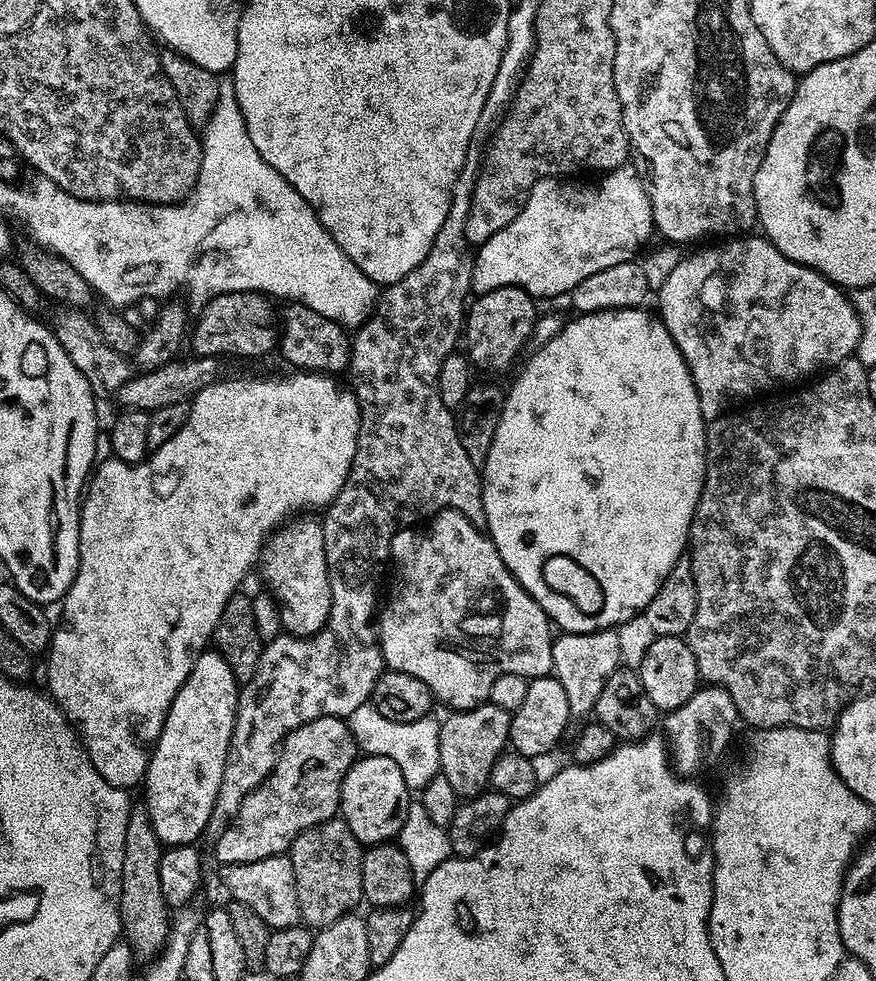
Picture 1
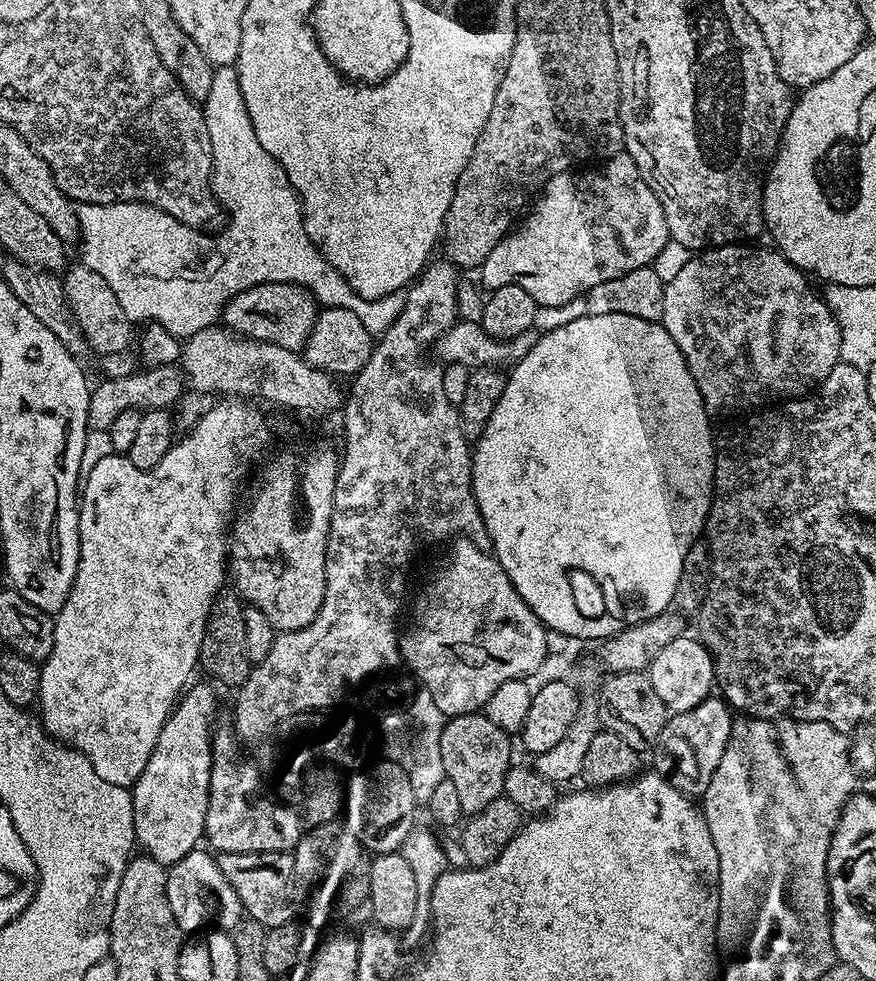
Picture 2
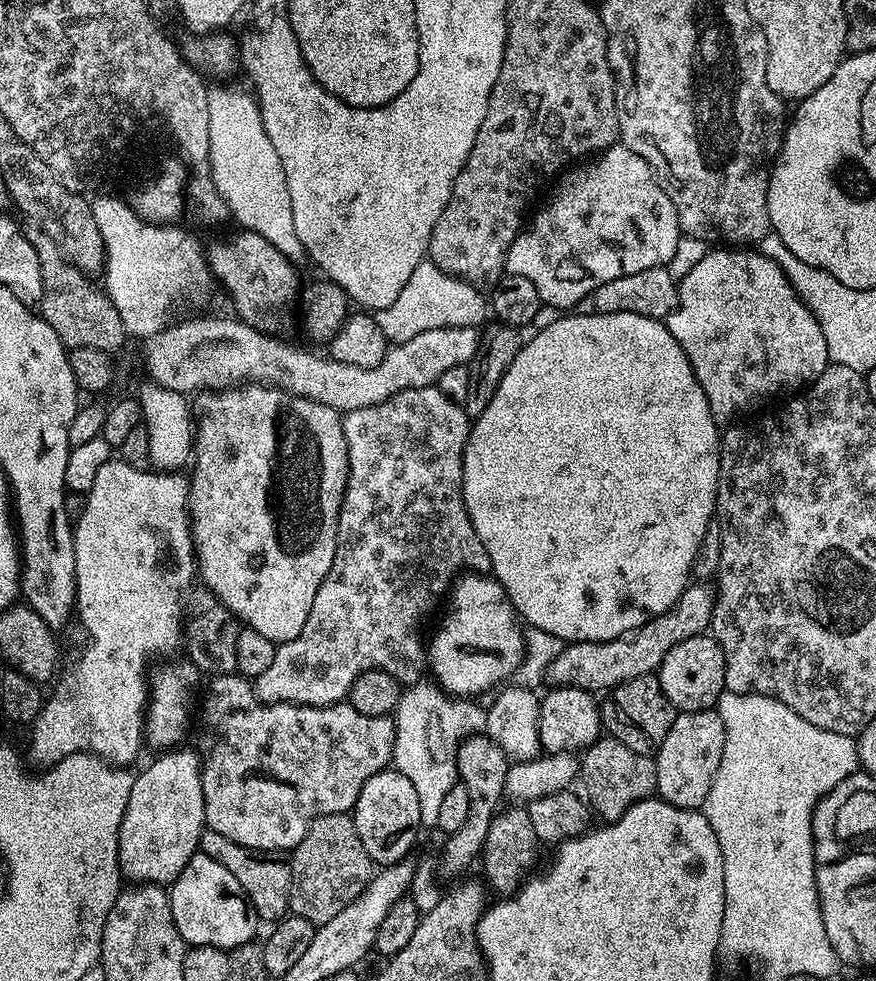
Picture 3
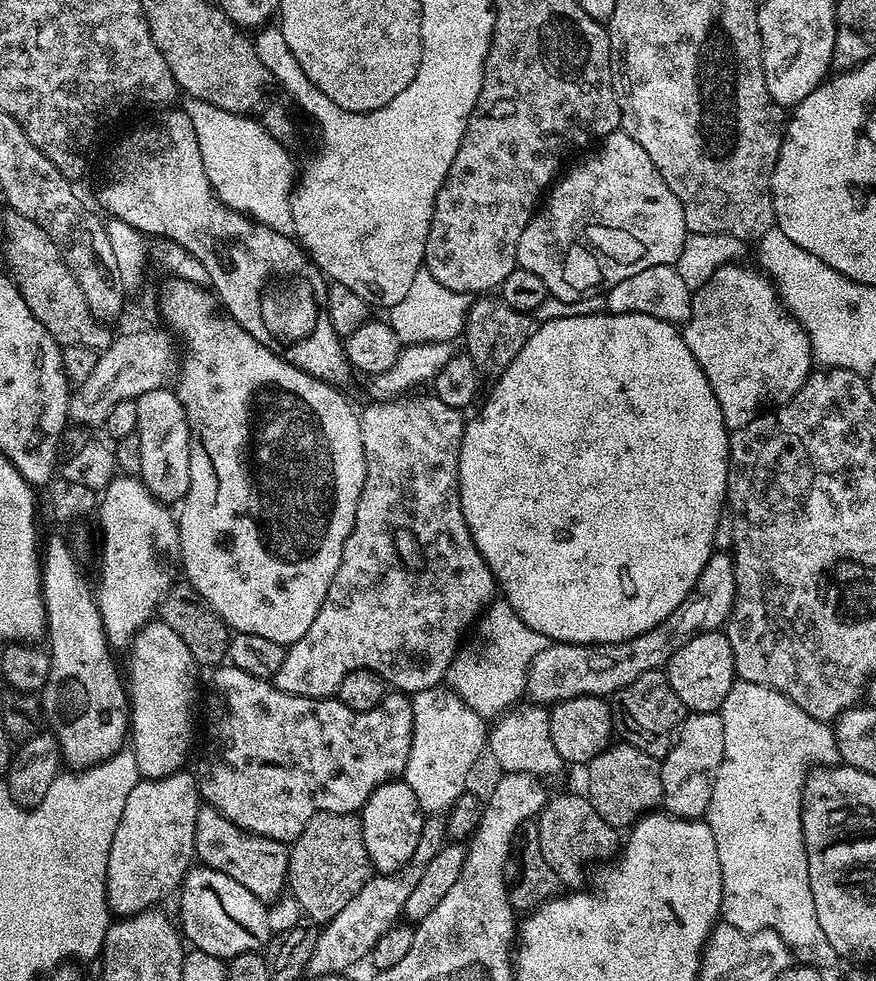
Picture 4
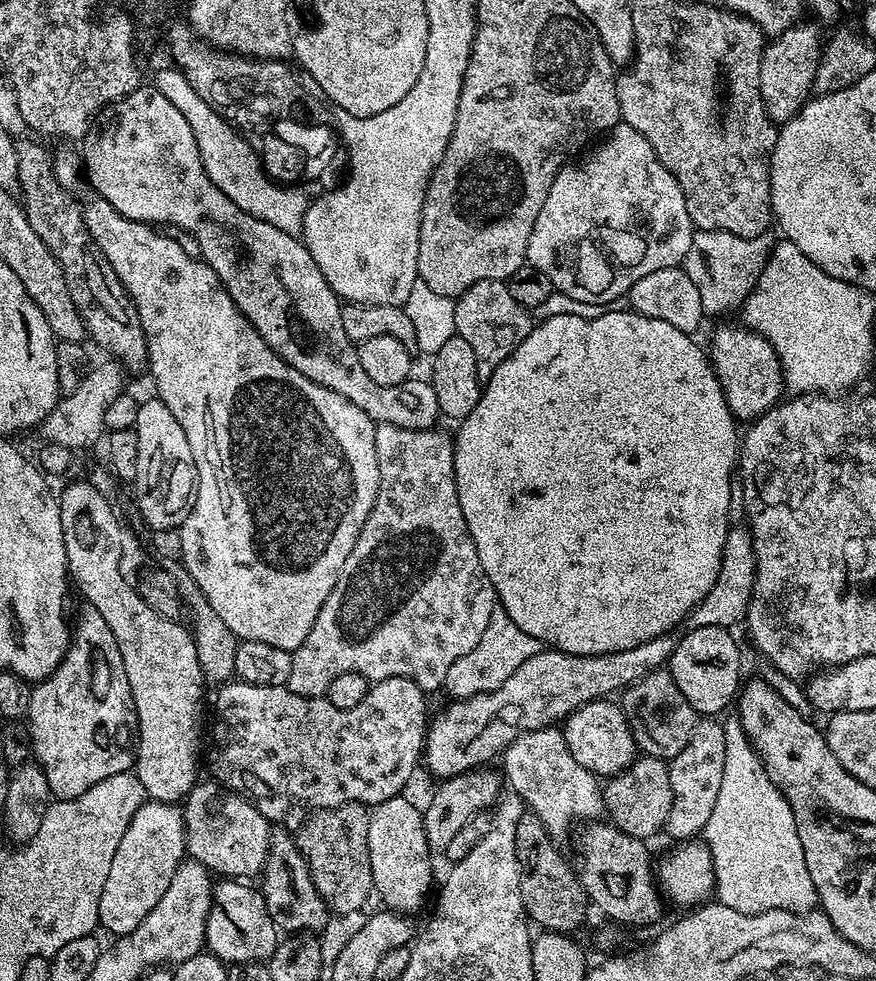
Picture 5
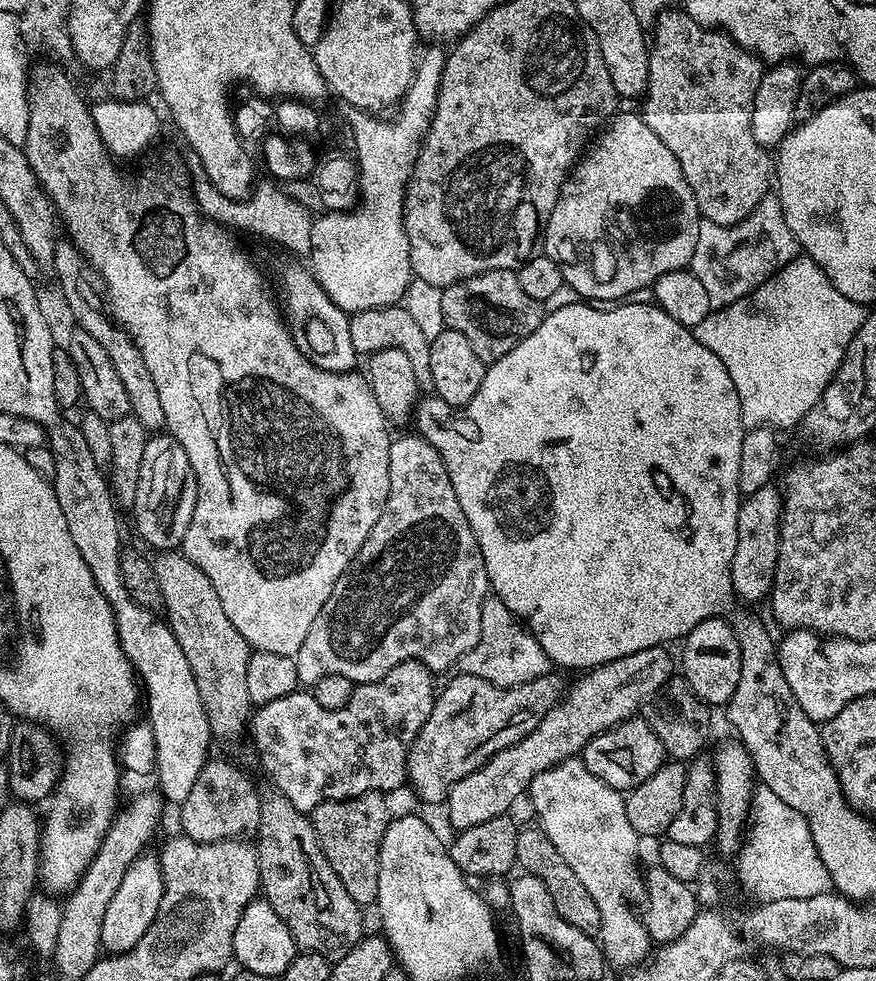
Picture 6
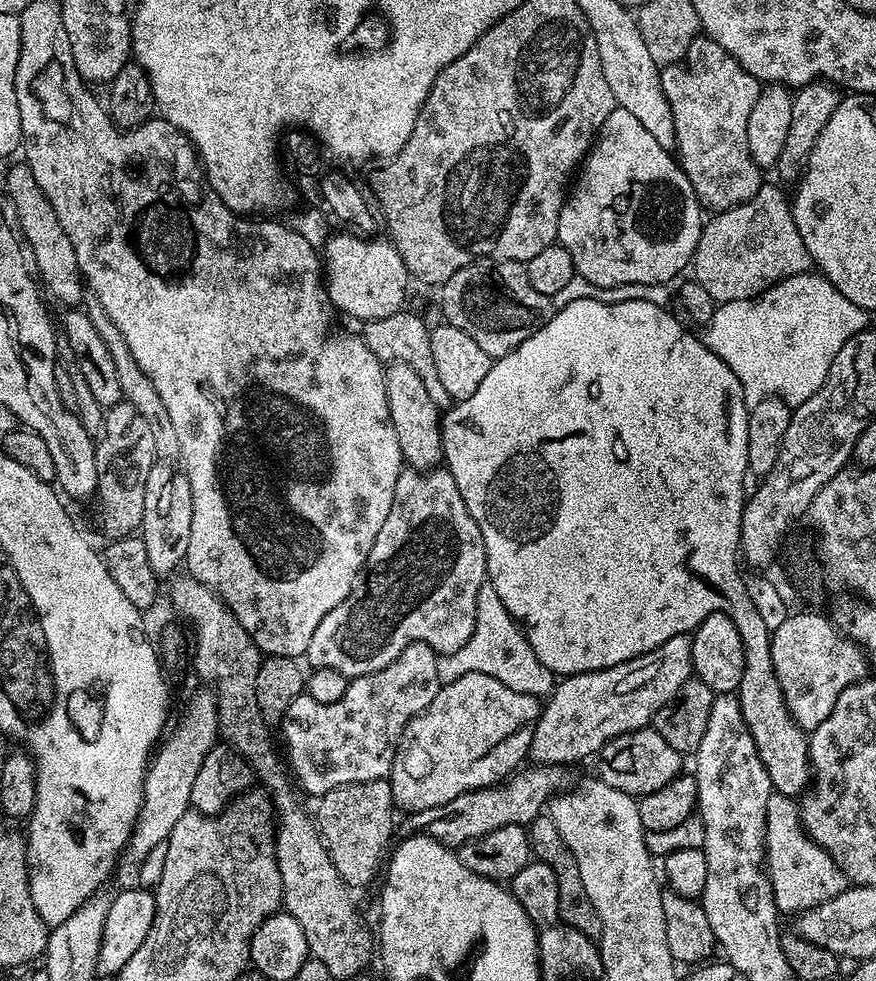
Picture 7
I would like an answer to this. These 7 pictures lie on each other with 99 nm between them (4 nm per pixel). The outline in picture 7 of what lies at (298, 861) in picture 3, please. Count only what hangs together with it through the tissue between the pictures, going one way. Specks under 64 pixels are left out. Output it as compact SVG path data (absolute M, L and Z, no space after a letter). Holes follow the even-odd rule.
M391 779L338 786L319 797L318 804L320 809L314 812L314 819L338 874L348 886L370 883L376 871L379 868L381 871L389 851L388 843L392 840L394 805Z

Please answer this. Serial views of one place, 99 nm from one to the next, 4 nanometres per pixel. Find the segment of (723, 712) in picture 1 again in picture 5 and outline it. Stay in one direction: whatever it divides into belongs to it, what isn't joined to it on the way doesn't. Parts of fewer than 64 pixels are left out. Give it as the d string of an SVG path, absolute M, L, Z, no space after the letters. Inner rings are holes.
M704 718L699 721L682 754L670 761L670 784L674 786L674 806L670 806L670 818L666 825L667 835L673 836L673 841L687 842L703 833L706 822L710 822L710 814L714 814L714 802L718 802L718 790L722 786L722 774L726 766L726 734L723 723L716 718Z

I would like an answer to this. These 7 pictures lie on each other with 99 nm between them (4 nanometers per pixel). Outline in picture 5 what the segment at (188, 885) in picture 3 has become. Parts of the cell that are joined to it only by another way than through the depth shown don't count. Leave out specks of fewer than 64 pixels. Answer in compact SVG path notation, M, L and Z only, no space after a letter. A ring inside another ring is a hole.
M225 879L212 893L212 909L208 915L207 951L218 959L233 964L267 962L278 943L278 929L267 910L267 902L248 882ZM277 935L277 936L276 936Z

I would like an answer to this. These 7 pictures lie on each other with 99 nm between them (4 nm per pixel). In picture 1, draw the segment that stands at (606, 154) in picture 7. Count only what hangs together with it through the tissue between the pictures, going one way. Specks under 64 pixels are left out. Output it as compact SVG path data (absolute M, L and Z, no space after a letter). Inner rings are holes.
M627 163L622 165L621 168L616 168L612 172L601 175L597 179L600 180L597 184L575 184L577 182L575 179L557 178L555 176L547 176L539 180L528 192L526 202L522 206L522 210L514 218L514 222L510 222L510 226L502 226L502 230L498 230L498 234L494 234L494 238L490 238L475 249L472 261L472 292L479 294L490 290L498 290L499 288L521 288L524 292L529 292L533 298L571 294L578 286L578 282L583 282L585 278L590 278L590 274L598 274L598 270L607 270L610 266L618 266L618 262L633 259L636 253L632 252L638 251L651 236L654 236L654 225L652 223L652 203L648 197L649 189L646 187L641 173L639 176L632 167L631 163Z

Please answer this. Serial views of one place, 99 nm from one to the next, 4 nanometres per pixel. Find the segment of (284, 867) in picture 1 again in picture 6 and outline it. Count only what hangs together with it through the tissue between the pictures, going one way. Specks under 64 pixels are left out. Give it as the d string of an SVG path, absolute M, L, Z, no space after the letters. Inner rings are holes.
M209 759L202 766L198 779L184 803L179 805L180 824L185 835L203 844L216 844L219 840L243 837L260 823L260 797L252 780L236 764L228 760Z

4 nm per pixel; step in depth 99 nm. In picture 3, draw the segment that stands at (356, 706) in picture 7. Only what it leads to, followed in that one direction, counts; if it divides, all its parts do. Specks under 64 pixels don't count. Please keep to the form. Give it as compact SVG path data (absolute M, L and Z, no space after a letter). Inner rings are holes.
M239 674L231 676L211 677L212 685L208 688L208 693L203 693L202 708L204 704L204 737L200 740L198 755L200 757L200 777L202 778L202 798L204 799L204 823L209 829L218 834L226 834L234 842L242 846L259 850L264 854L280 854L285 850L291 850L302 842L302 838L308 832L312 821L319 816L334 814L335 812L351 813L356 807L358 796L362 794L362 786L379 772L385 771L393 763L393 752L395 750L396 725L387 716L370 718L366 714L358 714L347 704L329 704L326 708L315 708L309 704L265 704L264 701L256 697L256 689L251 679Z

